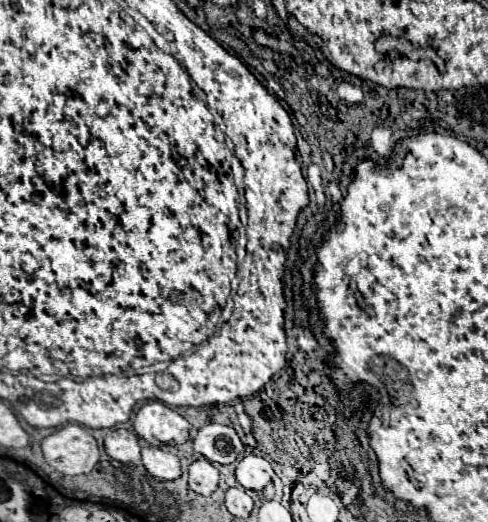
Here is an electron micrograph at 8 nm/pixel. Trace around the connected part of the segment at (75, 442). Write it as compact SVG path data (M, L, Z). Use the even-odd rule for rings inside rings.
M67 424L41 442L45 460L61 474L89 474L99 462L95 438L79 424Z

